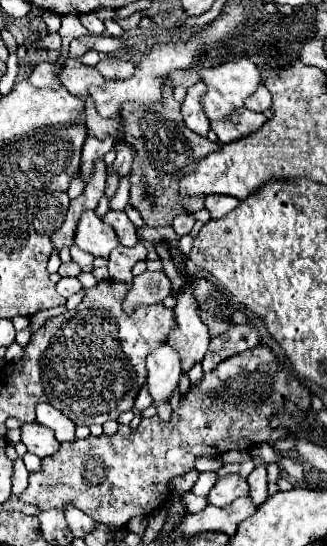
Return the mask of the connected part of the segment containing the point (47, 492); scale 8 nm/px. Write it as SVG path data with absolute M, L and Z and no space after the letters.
M257 345L221 361L213 371L205 373L199 383L191 385L189 391L181 397L179 407L173 411L169 421L161 421L155 415L141 419L139 429L135 431L129 425L119 425L115 435L87 437L73 443L63 443L55 455L43 459L41 473L29 473L29 487L21 493L19 499L37 505L41 511L49 511L53 507L61 509L65 501L73 501L77 509L99 523L117 527L127 525L127 521L135 515L149 515L149 511L157 511L169 497L169 481L191 471L199 457L217 457L231 449L247 451L263 441L285 439L285 431L273 431L269 427L269 415L277 413L285 401L293 401L303 411L311 407L309 391L283 369L269 347Z

